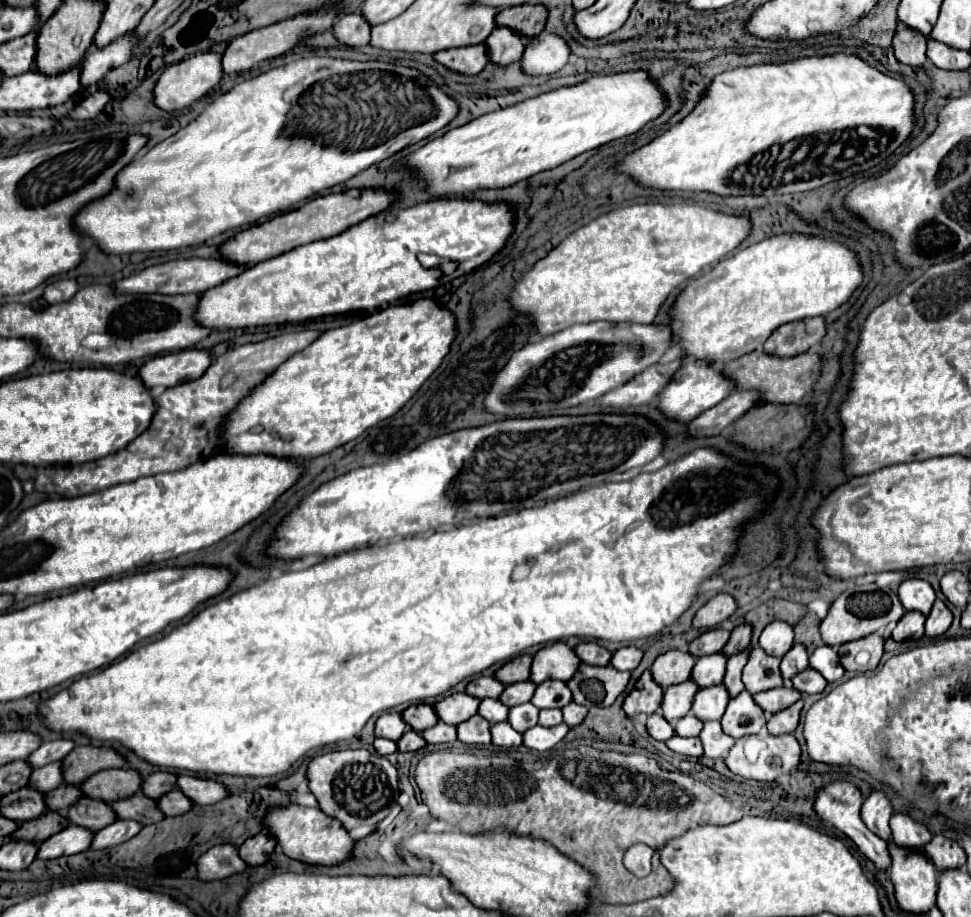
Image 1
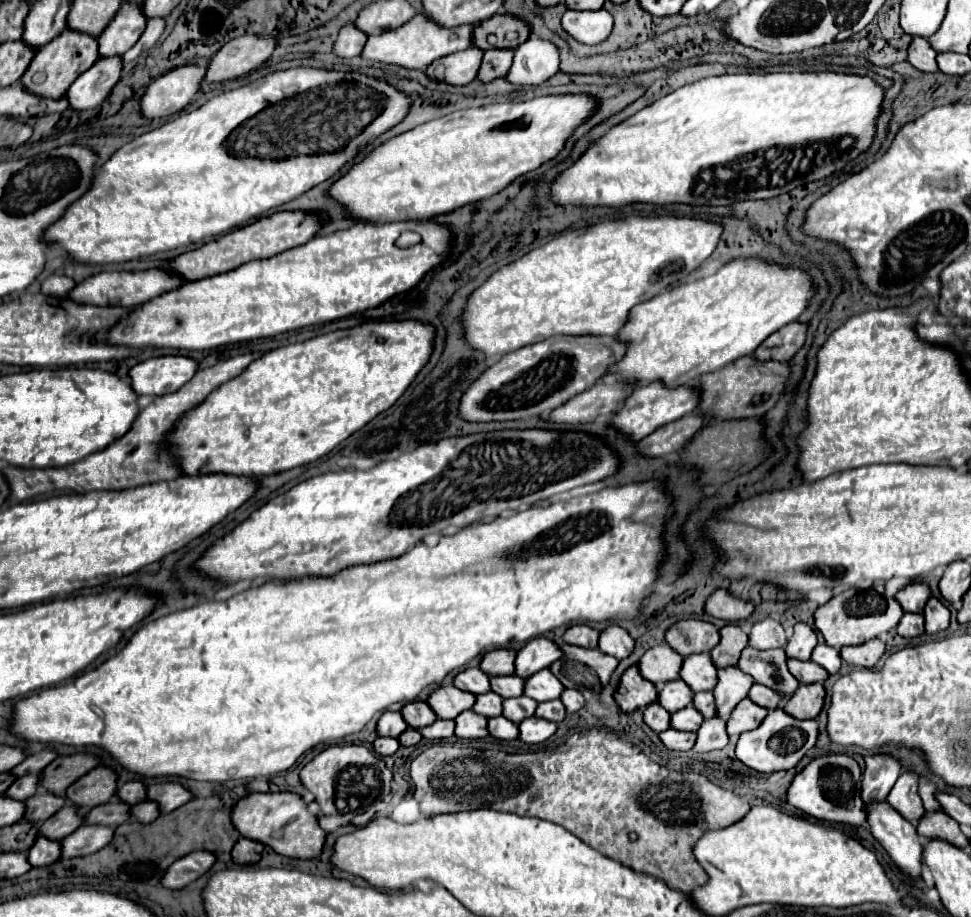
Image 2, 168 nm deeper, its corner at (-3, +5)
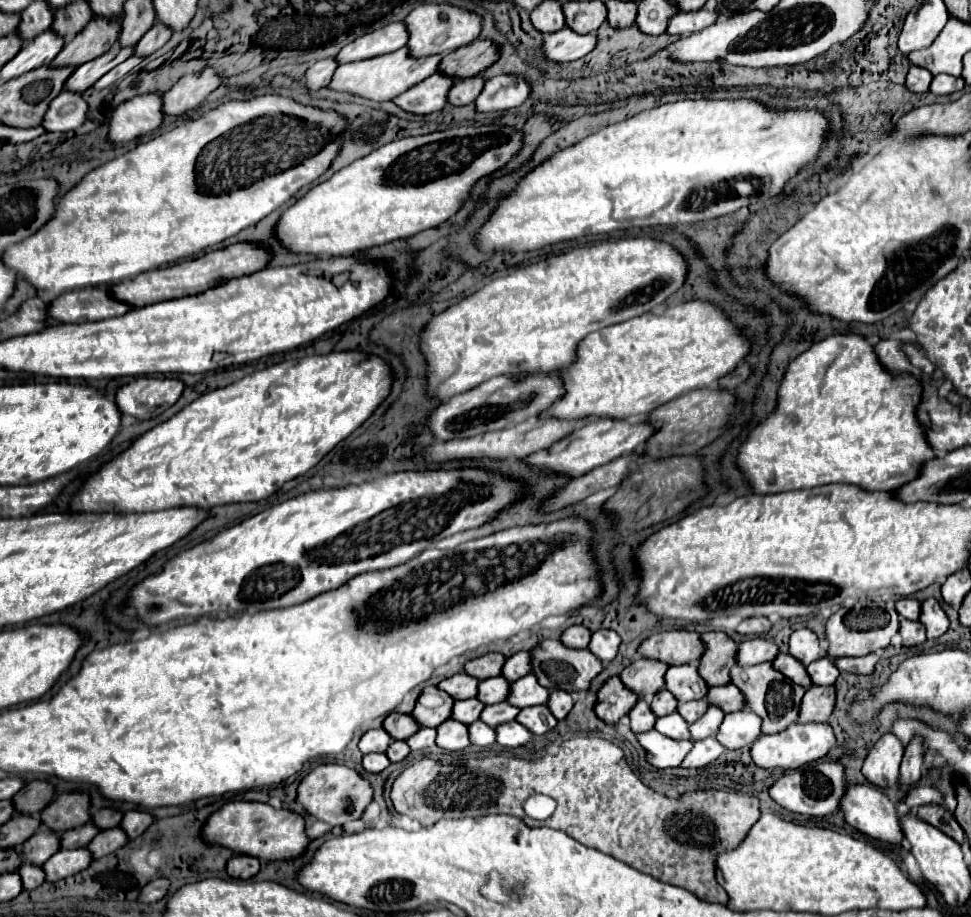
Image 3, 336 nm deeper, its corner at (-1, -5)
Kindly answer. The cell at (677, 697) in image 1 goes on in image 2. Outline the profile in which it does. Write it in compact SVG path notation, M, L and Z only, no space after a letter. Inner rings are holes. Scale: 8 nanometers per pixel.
M673 680L673 682L667 682L663 686L663 690L659 690L659 698L657 700L667 712L677 712L677 710L681 710L681 708L691 704L693 692L683 680Z

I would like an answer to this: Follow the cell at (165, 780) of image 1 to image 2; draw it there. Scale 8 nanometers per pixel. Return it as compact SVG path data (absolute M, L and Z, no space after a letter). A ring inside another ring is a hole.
M127 782L117 790L117 798L123 800L129 806L135 806L139 802L143 802L145 798L145 786L141 782Z

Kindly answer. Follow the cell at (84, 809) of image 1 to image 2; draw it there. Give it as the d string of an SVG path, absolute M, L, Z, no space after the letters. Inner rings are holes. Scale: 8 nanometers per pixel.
M65 804L65 808L55 812L55 816L51 816L49 820L41 822L37 828L39 828L39 836L45 836L49 840L63 840L65 836L75 832L75 828L79 828L81 822L83 816L79 816L77 810L71 808L71 804Z

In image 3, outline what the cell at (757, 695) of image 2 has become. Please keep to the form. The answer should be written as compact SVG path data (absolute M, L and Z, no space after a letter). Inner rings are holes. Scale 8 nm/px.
M733 684L719 686L719 688L709 688L707 698L709 698L711 704L721 706L721 710L725 710L725 712L737 712L737 710L745 708L745 704L747 704L741 690Z

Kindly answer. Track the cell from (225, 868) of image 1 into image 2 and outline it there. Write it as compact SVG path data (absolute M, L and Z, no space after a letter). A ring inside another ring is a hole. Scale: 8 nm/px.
M207 850L191 852L179 860L175 860L161 878L161 886L165 888L183 888L189 882L197 880L215 864L215 854Z

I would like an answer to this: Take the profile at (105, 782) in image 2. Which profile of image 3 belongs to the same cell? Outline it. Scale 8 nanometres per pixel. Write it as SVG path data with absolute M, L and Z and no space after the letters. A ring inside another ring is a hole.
M63 792L59 794L47 810L43 810L41 820L47 828L55 832L65 832L69 828L81 826L91 820L91 798L85 792Z

